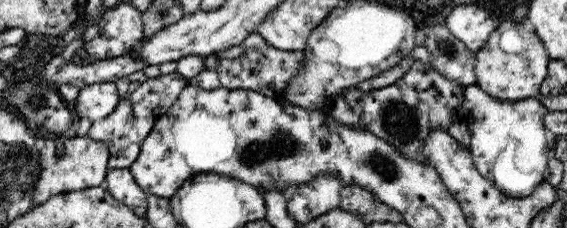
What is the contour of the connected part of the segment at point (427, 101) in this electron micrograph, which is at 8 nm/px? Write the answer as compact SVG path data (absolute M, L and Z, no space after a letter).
M427 46L415 47L412 55L414 61L410 69L395 83L367 92L349 86L337 95L341 95L355 111L360 127L365 131L393 145L403 157L427 165L427 157L422 153L424 142L432 130L447 131L453 120L461 115L464 85L441 76L435 70Z

